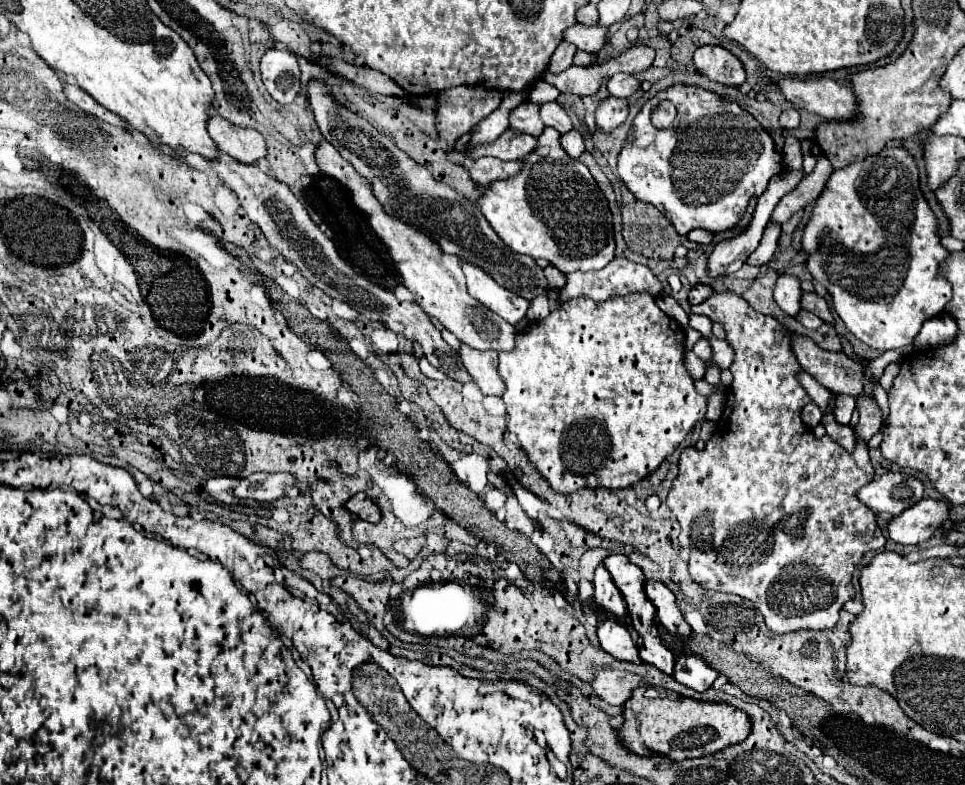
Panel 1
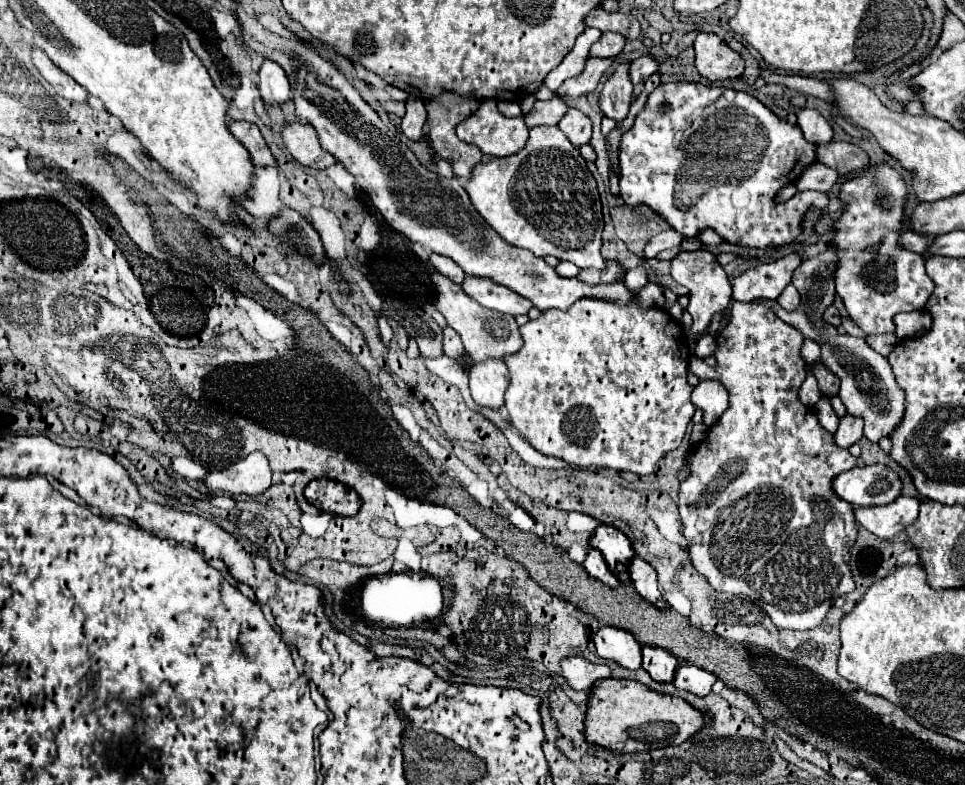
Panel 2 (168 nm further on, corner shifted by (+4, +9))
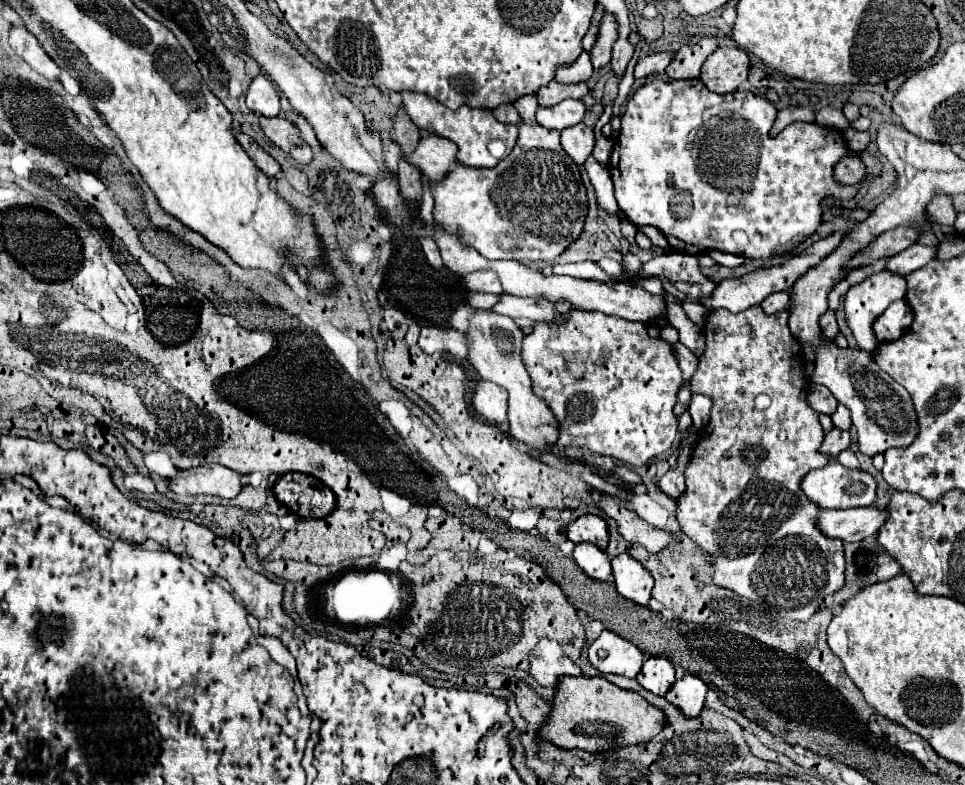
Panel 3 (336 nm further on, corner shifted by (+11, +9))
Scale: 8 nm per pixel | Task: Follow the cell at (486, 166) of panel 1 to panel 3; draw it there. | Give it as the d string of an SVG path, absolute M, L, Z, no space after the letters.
M427 135L427 137L421 137L417 149L405 159L413 167L417 167L421 171L421 175L425 175L429 181L437 183L455 165L455 153L457 153L455 143L451 143L439 135Z

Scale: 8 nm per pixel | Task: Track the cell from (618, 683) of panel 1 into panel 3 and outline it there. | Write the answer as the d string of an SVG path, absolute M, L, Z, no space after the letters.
M541 639L529 653L529 669L535 681L543 687L555 687L559 677L571 675L579 677L579 665L575 665L567 655L563 655L561 645L555 639Z

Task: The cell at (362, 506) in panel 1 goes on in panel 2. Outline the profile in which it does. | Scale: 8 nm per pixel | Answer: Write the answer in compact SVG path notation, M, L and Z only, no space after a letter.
M330 479L308 483L304 495L320 511L330 511L334 515L356 515L362 507L362 499L354 489Z

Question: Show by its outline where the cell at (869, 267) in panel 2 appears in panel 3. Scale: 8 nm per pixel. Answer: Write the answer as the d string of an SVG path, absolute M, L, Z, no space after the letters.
M889 271L875 273L875 275L871 275L871 277L867 277L861 285L855 285L855 287L851 287L851 289L847 291L845 301L843 301L843 303L845 303L845 315L847 315L847 323L849 323L849 327L851 327L851 331L853 331L853 335L855 335L855 339L857 339L857 343L859 343L861 349L873 351L873 349L879 345L879 341L877 341L877 337L875 337L875 333L873 333L873 321L875 321L893 301L903 299L905 293L907 293L905 277L893 275L893 273L889 273Z

